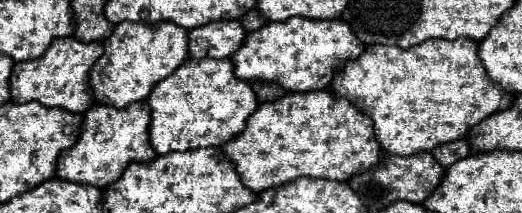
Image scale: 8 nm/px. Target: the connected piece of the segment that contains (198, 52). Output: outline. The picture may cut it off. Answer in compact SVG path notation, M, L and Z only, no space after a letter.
M216 21L204 27L190 29L190 57L192 59L224 59L230 57L244 43L244 27L240 21Z

